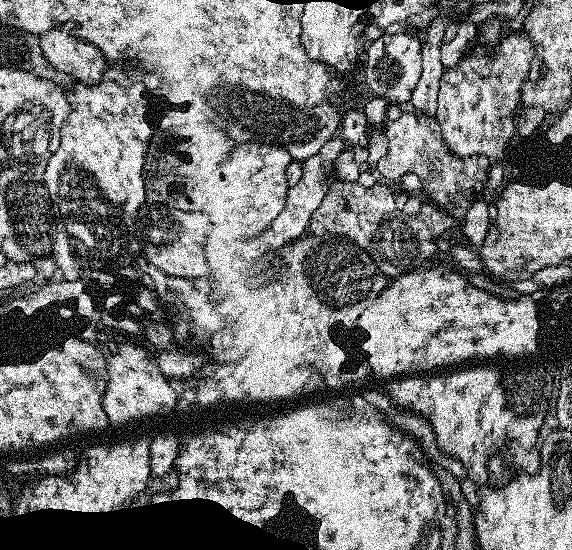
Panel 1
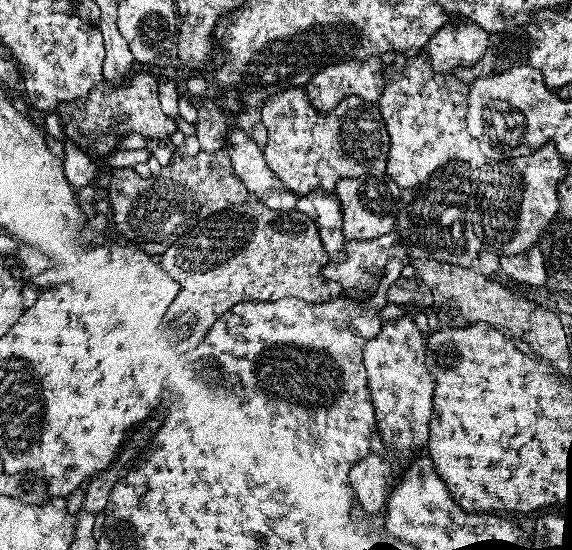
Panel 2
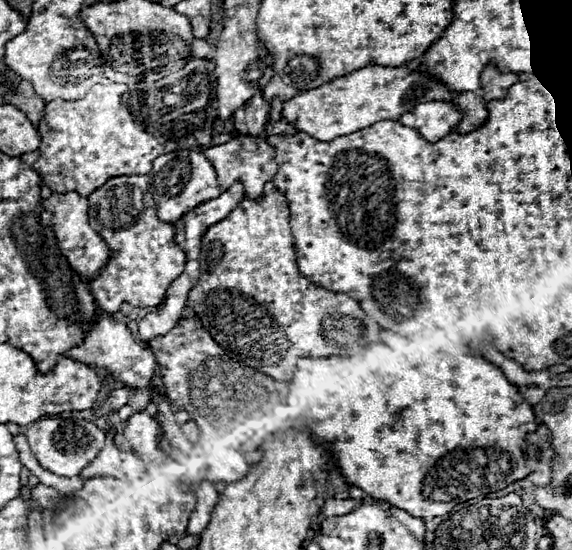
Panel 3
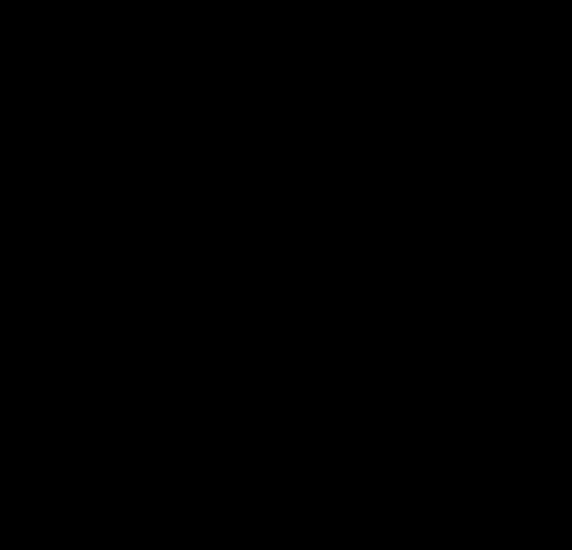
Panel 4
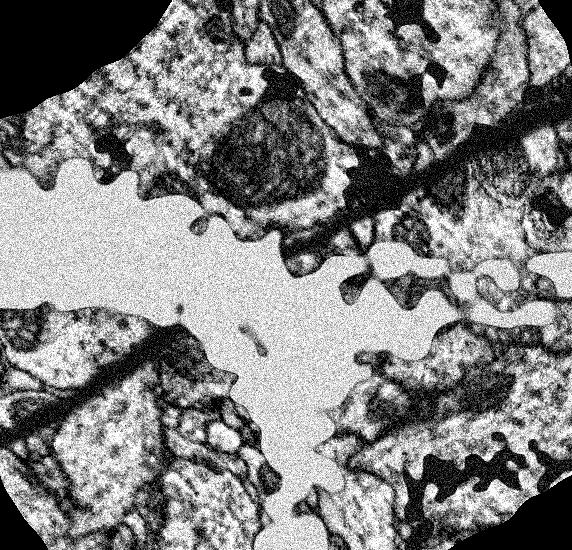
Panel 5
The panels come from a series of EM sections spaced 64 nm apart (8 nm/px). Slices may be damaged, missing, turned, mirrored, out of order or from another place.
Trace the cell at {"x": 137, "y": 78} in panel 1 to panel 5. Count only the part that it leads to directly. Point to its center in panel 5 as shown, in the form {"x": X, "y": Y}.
{"x": 483, "y": 252}

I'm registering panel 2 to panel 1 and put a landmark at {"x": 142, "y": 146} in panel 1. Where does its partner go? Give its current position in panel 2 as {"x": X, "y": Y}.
{"x": 393, "y": 117}

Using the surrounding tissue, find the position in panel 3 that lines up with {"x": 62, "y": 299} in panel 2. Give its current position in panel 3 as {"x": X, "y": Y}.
{"x": 349, "y": 467}

